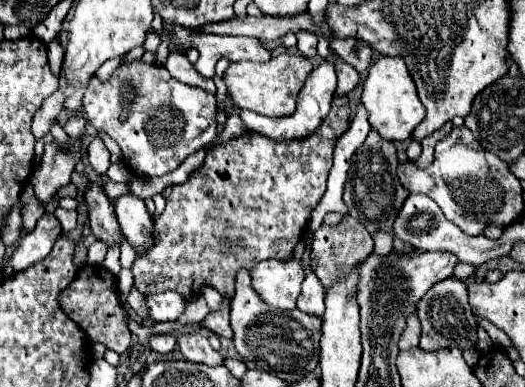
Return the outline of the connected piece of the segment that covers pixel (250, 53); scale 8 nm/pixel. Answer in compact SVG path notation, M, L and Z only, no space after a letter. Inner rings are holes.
M163 23L163 31L171 31L169 35L175 39L175 43L187 51L195 47L201 55L199 61L193 65L197 73L211 79L215 75L215 63L225 57L231 63L233 61L259 61L265 63L271 59L271 53L251 37L219 37L219 35L205 35L195 33L191 29L185 29L177 23Z

